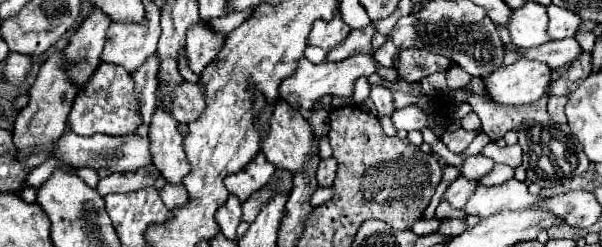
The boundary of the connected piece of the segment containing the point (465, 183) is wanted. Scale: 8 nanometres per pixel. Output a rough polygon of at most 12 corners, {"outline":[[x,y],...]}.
{"outline":[[470,178],[454,180],[442,196],[450,206],[464,208],[478,188]]}

